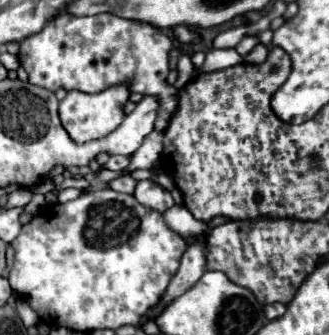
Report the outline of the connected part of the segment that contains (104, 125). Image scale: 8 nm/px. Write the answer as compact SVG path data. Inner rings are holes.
M119 83L115 87L107 87L107 91L101 93L83 93L83 91L67 91L65 99L59 103L59 117L63 127L67 129L67 133L71 135L71 139L75 143L85 143L91 139L101 139L105 135L109 135L111 131L115 131L125 113L123 113L123 105L129 101L129 87L125 83Z

